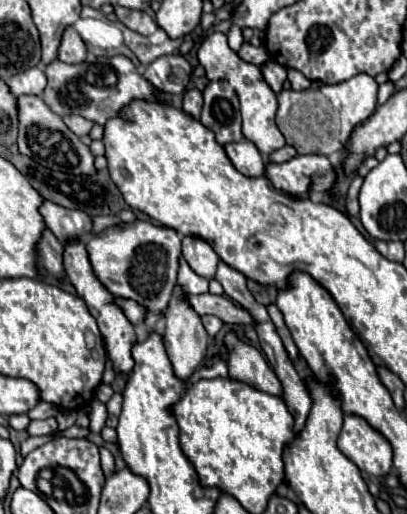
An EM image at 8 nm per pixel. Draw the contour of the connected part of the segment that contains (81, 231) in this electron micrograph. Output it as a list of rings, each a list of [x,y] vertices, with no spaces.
[[[45,199],[39,207],[39,213],[41,213],[45,225],[55,233],[55,237],[59,241],[81,239],[83,235],[91,233],[91,219],[83,211],[65,209],[65,207],[55,205]]]

